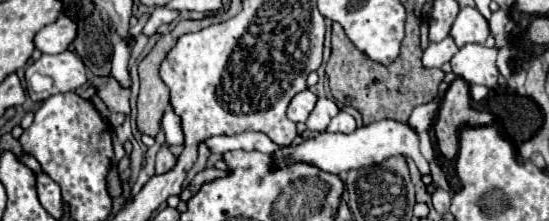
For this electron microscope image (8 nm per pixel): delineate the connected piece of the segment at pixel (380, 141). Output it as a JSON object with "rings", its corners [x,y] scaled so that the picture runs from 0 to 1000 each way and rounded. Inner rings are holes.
{"rings":[[[690,543],[672,570],[650,579],[643,606],[599,606],[585,597],[559,643],[545,661],[519,661],[515,679],[497,697],[501,751],[526,751],[530,733],[563,733],[574,742],[577,760],[607,787],[621,787],[643,760],[665,760],[672,742],[690,742],[694,724],[705,724],[709,706],[745,706],[756,724],[763,778],[781,787],[781,742],[763,688],[763,606],[745,579],[741,552],[723,552],[723,543]]]}

